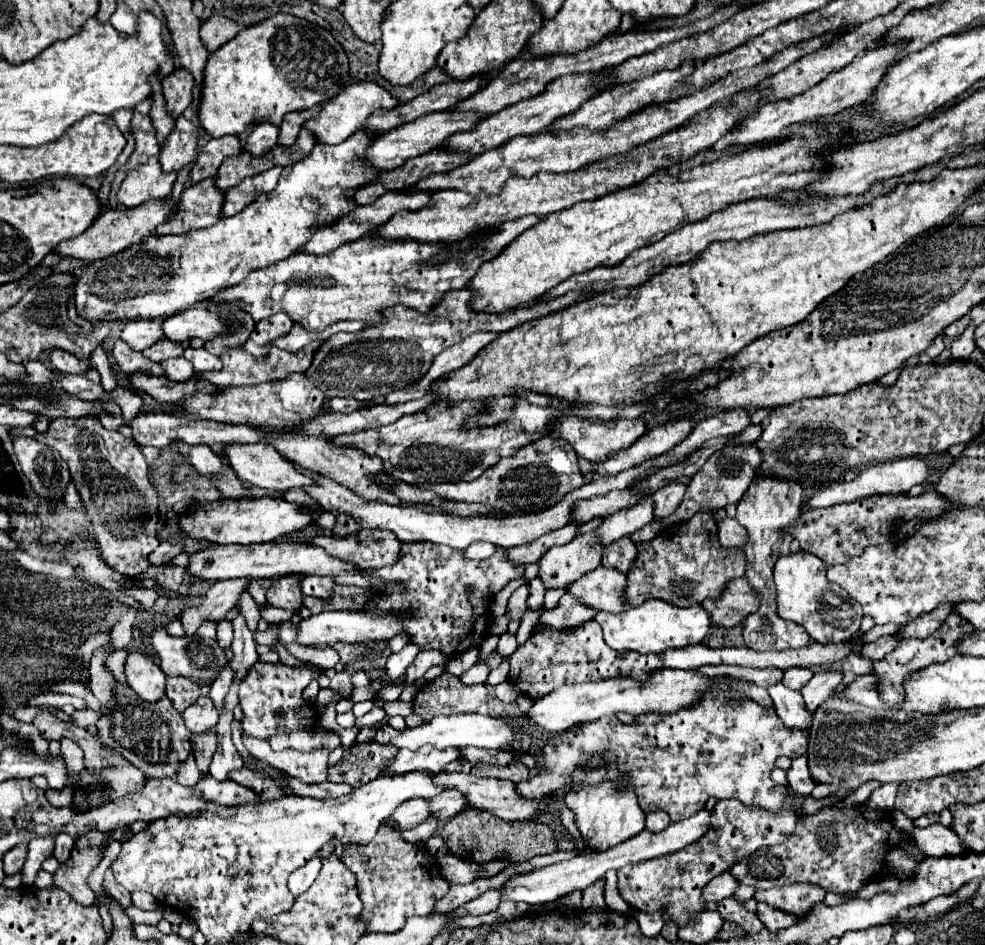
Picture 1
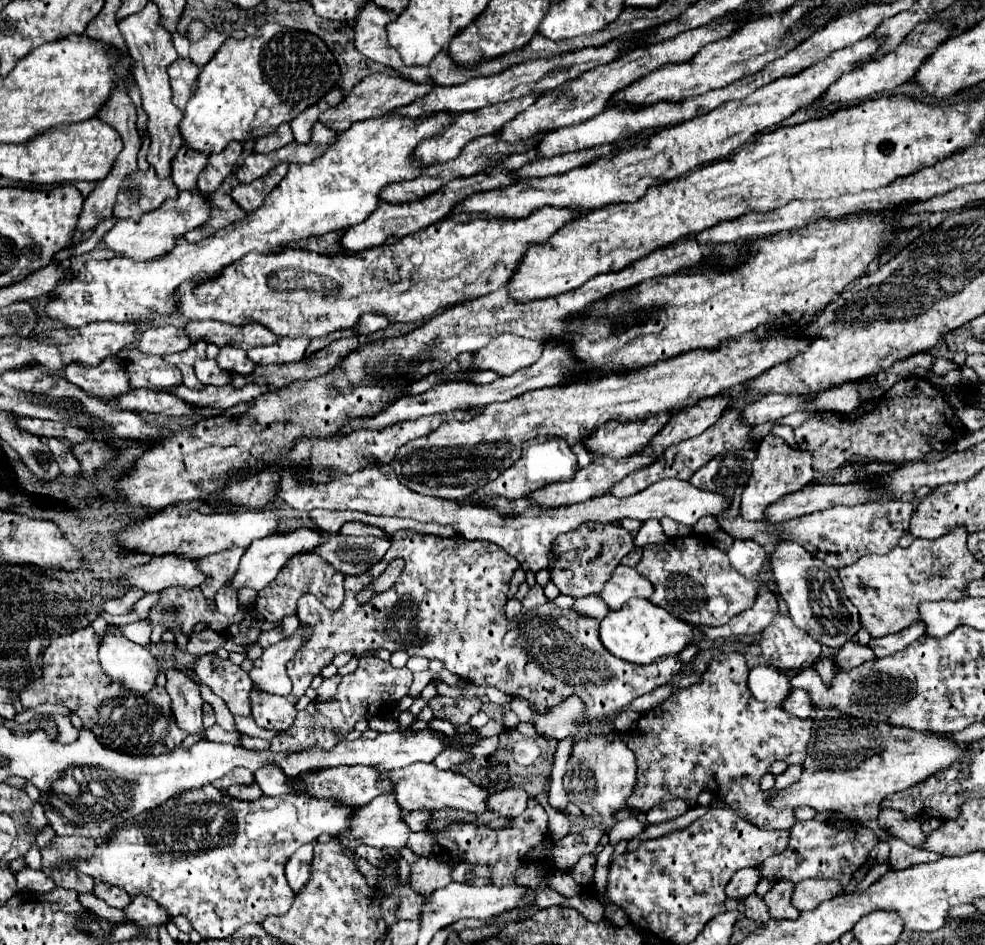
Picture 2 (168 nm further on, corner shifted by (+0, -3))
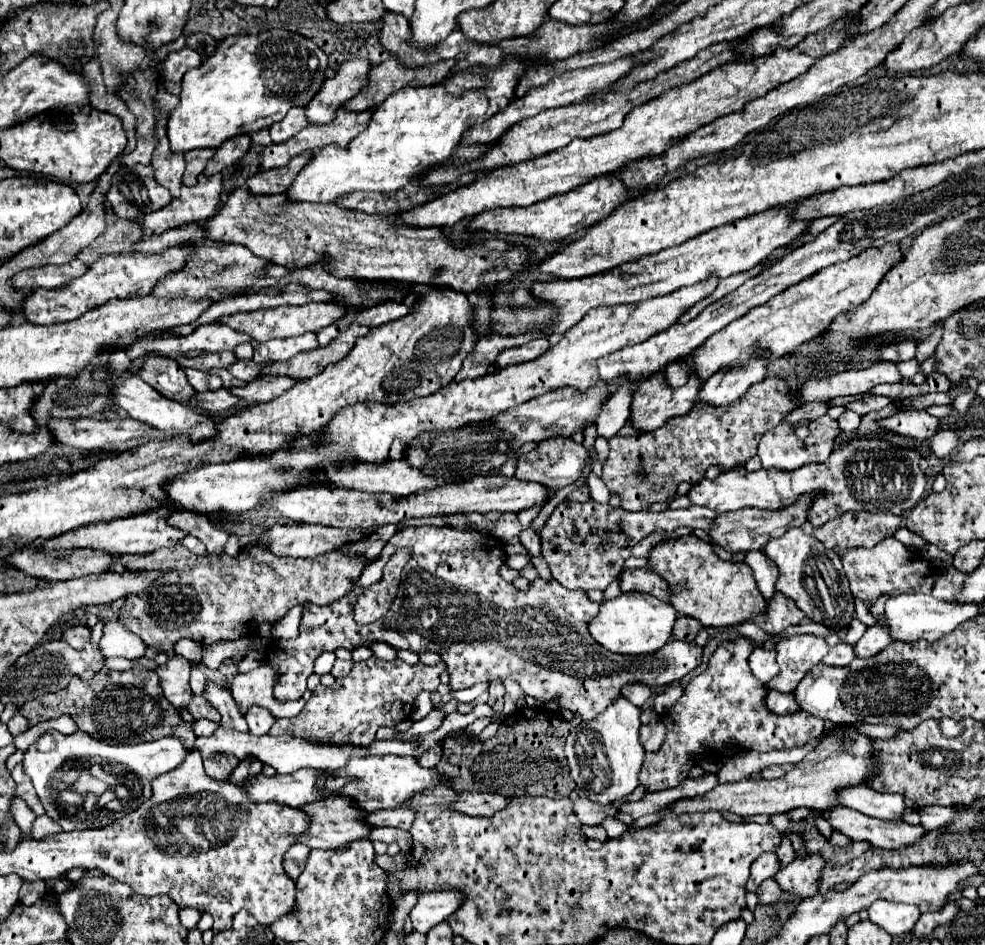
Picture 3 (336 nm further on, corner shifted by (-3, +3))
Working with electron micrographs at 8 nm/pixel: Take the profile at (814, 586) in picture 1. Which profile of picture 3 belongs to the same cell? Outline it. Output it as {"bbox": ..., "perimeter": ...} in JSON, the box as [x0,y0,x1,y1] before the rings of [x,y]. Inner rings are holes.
{"bbox":[763,528,855,630],"perimeter":[[[789,528],[781,538],[771,540],[763,552],[779,566],[777,590],[783,594],[787,592],[785,596],[791,598],[797,604],[797,608],[805,612],[807,618],[825,624],[827,628],[833,630],[851,626],[851,620],[855,616],[855,600],[847,590],[841,594],[841,588],[847,588],[847,580],[841,560],[833,550],[821,546],[801,528]],[[821,588],[825,592],[821,592]]]}

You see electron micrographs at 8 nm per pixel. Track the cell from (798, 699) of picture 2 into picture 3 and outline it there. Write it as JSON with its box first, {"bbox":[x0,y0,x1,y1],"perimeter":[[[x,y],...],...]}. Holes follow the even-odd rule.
{"bbox":[765,690,799,714],"perimeter":[[[769,690],[767,698],[765,698],[765,704],[771,712],[777,712],[777,714],[791,714],[791,712],[799,710],[799,704],[797,704],[793,692]]]}

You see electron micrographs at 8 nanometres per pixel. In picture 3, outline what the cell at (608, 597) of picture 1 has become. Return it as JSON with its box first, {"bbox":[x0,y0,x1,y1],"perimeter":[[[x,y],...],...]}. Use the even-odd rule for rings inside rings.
{"bbox":[619,568,667,600],"perimeter":[[[649,568],[623,570],[619,576],[621,592],[647,592],[655,598],[667,600],[667,582]]]}

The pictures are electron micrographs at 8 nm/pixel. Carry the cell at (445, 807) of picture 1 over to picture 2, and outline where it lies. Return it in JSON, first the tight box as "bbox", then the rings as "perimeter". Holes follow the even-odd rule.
{"bbox":[402,810,432,832],"perimeter":[[[418,810],[418,812],[406,812],[402,818],[404,818],[406,826],[410,826],[412,832],[420,832],[426,828],[430,816],[432,816],[430,810]]]}

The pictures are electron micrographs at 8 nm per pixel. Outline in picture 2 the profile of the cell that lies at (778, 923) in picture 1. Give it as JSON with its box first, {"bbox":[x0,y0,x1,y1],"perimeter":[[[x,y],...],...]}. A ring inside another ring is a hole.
{"bbox":[764,880,800,920],"perimeter":[[[782,880],[782,882],[776,882],[774,888],[764,896],[764,902],[770,908],[770,916],[772,918],[776,918],[776,920],[782,920],[782,918],[794,920],[794,918],[798,918],[800,912],[790,902],[792,890],[794,890],[794,884]]]}

